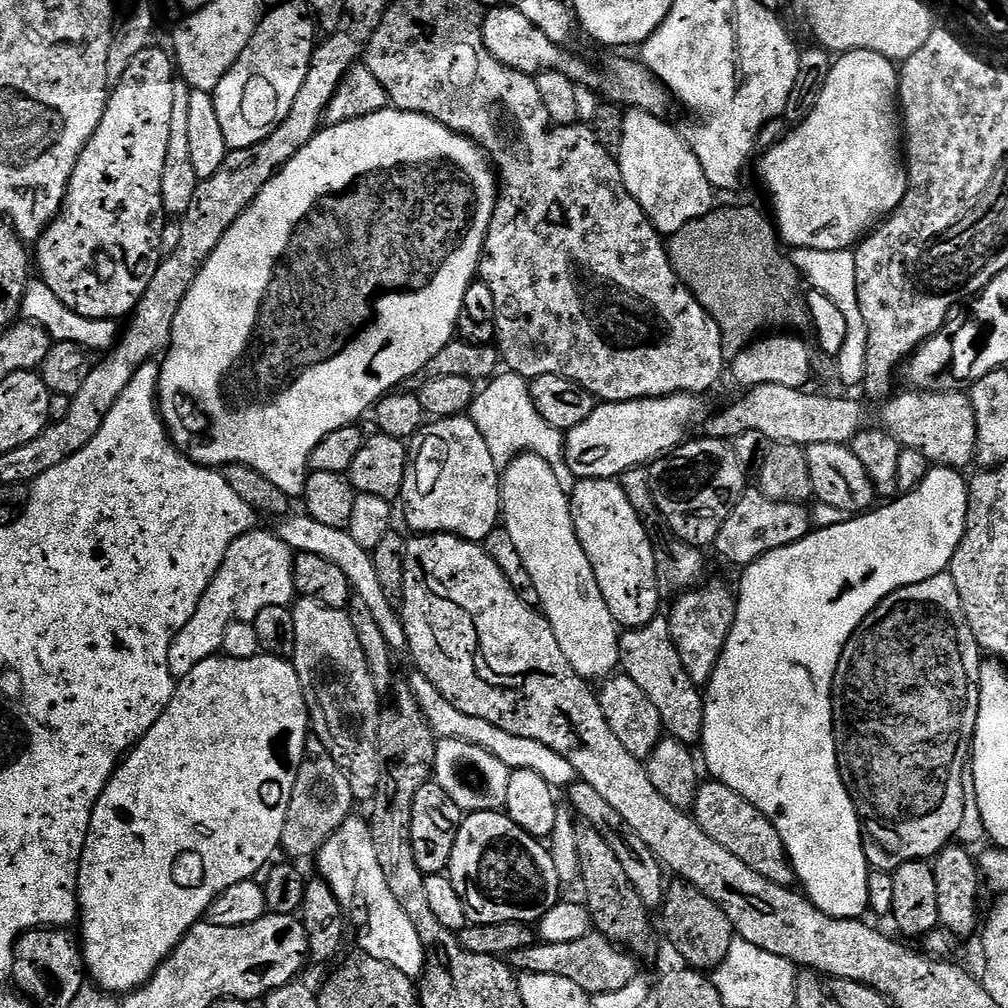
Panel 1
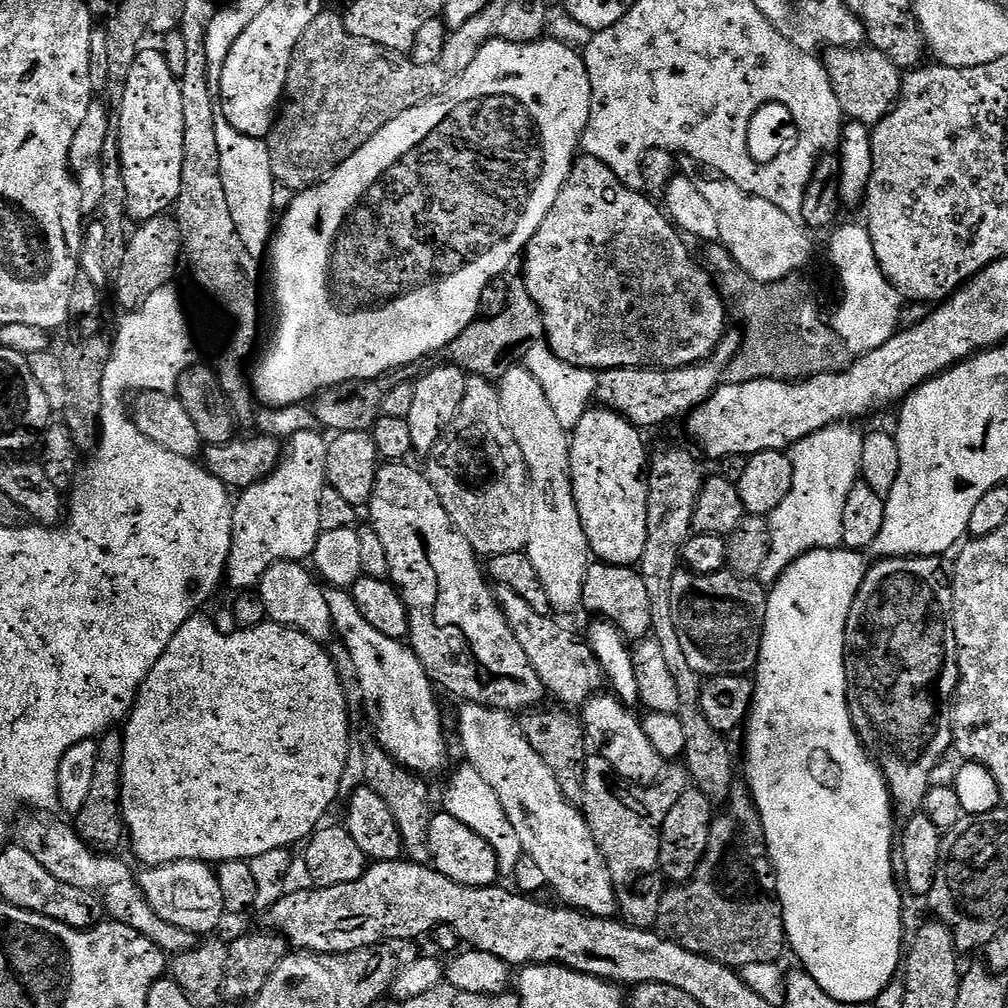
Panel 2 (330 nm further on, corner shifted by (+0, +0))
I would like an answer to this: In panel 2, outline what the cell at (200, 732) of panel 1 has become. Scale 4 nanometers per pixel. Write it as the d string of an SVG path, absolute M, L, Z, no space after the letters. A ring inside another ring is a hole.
M193 614L174 634L170 646L154 662L150 674L142 682L132 711L122 728L124 762L122 768L122 814L127 839L144 866L172 864L175 860L203 860L247 862L266 850L291 849L292 844L307 841L321 827L324 815L332 808L336 796L341 795L340 783L344 777L344 764L348 761L348 707L350 701L340 681L340 670L332 653L319 640L312 640L305 632L279 622L253 624L234 634L215 628L206 617Z

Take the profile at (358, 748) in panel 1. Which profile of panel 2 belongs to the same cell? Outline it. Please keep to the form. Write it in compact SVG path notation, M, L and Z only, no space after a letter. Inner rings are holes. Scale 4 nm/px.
M279 560L276 564L271 564L260 578L258 591L268 611L269 621L291 625L305 632L312 640L324 642L334 632L330 606L326 602L325 589L320 588L321 581L304 567L303 563L294 560Z

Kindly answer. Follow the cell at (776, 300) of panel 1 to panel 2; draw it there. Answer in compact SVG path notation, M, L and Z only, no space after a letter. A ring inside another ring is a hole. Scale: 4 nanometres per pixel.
M719 242L709 243L702 256L718 281L720 296L729 313L744 323L740 349L727 370L731 383L806 380L818 374L840 372L852 363L854 354L826 316L824 320L820 304L803 275L793 274L785 280L760 282L758 278L750 278L750 274L734 262L732 255Z

